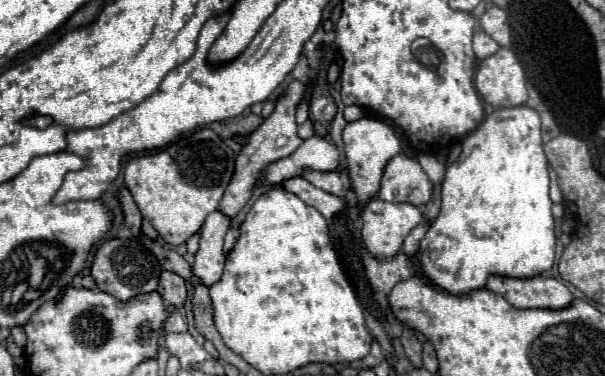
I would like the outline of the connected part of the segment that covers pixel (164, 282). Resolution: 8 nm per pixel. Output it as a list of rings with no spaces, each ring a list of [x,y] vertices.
[[[163,271],[159,283],[163,287],[165,303],[173,305],[175,309],[181,309],[185,305],[185,299],[187,299],[187,283],[185,283],[185,279],[171,273],[171,271]]]

